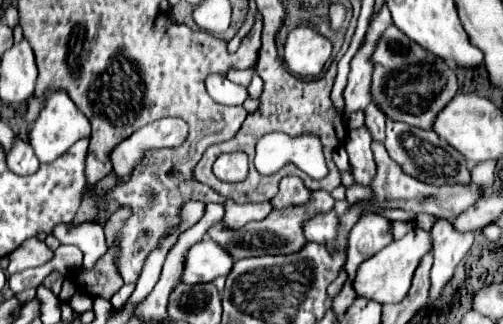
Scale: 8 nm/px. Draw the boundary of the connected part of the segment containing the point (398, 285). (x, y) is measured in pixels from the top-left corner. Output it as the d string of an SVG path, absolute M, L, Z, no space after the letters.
M414 227L408 235L404 235L404 239L392 241L388 247L384 247L380 253L376 253L374 257L366 259L354 279L354 289L360 297L378 301L382 305L386 303L400 303L404 299L404 295L410 289L412 283L412 275L416 271L416 267L420 265L420 259L432 251L432 233Z

